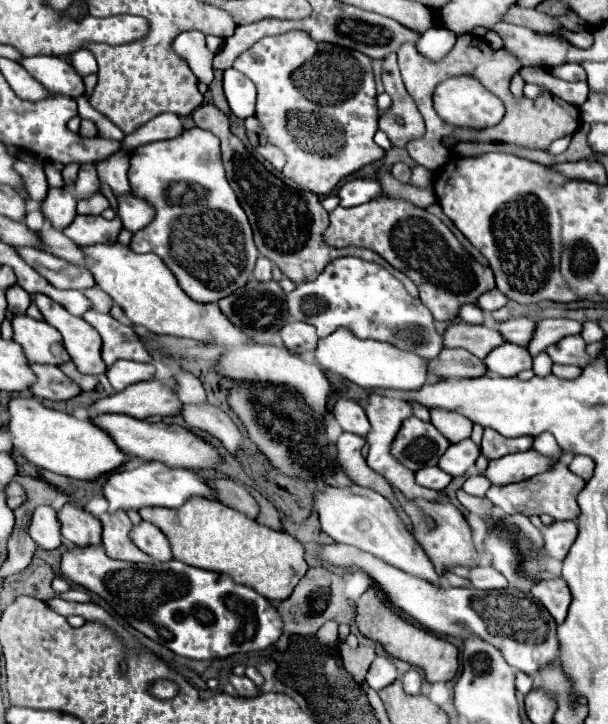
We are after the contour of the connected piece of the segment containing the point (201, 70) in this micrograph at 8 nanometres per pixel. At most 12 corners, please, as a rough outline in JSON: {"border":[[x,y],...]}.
{"border":[[190,30],[172,40],[172,50],[198,82],[212,82],[212,58],[204,34]]}

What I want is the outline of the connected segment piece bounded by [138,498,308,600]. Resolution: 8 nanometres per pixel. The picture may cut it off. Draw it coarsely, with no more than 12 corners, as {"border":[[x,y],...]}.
{"border":[[220,502],[140,508],[172,558],[286,600],[304,548]]}

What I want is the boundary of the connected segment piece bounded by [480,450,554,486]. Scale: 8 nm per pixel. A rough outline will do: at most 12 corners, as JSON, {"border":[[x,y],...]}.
{"border":[[534,450],[490,460],[486,476],[494,486],[532,478],[554,460]]}

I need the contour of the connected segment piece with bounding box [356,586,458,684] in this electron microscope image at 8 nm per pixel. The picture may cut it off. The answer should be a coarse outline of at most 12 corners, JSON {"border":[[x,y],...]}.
{"border":[[370,586],[356,626],[396,660],[448,682],[458,648],[412,626]]}

